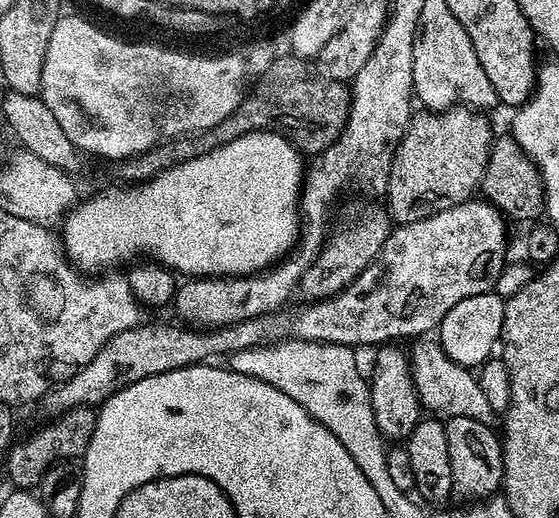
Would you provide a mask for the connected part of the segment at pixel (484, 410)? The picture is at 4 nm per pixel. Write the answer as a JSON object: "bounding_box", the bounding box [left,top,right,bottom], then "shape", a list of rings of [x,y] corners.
{"bounding_box":[408,338,498,427],"shape":[[[420,338],[412,345],[414,345],[412,350],[409,349],[408,352],[409,370],[421,403],[427,409],[429,407],[442,412],[444,416],[468,417],[491,427],[497,423],[498,412],[486,399],[479,379],[467,367],[450,360],[440,344],[433,339],[430,341],[430,338]]]}

